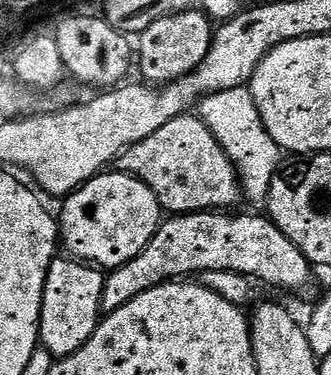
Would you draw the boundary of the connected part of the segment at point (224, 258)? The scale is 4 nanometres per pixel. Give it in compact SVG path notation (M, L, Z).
M200 212L197 214L176 214L159 223L157 232L133 260L118 266L104 277L103 291L101 292L101 311L104 315L117 312L117 308L125 308L129 300L141 296L141 292L149 292L149 288L157 288L162 282L174 282L184 276L198 276L207 270L221 272L232 270L238 274L246 274L252 280L260 278L279 290L303 290L311 282L313 267L307 257L295 247L277 228L271 223L270 217L258 218L255 214L239 214L234 218L231 212Z

